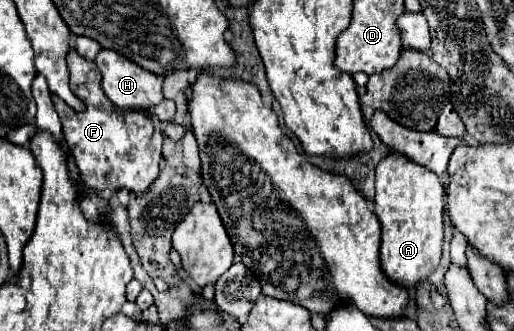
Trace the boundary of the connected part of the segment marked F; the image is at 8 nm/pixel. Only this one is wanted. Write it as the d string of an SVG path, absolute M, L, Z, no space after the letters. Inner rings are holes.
M70 49L68 53L68 71L70 89L74 95L78 95L86 109L76 113L56 95L52 95L52 101L62 121L66 147L80 169L80 181L94 191L146 191L146 187L150 187L158 177L158 167L162 161L160 119L144 111L118 111L104 95L100 81L94 79L94 63L78 55L76 49Z

